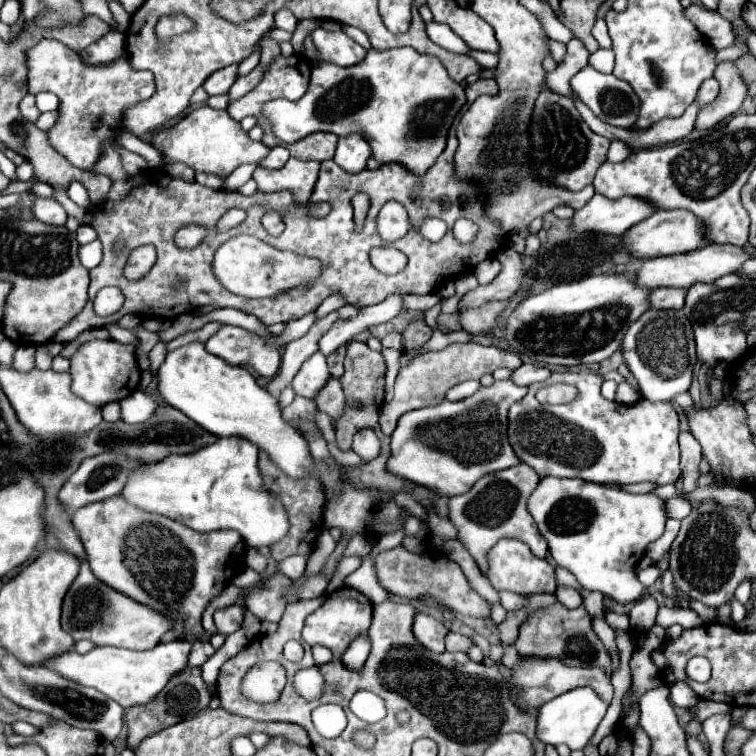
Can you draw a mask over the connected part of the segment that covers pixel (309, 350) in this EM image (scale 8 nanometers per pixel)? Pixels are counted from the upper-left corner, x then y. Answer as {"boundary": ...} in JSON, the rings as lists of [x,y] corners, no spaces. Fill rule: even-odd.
{"boundary":[[[332,311],[332,313],[328,313],[326,317],[318,319],[318,321],[310,327],[310,331],[308,331],[304,337],[300,337],[298,341],[292,341],[292,343],[286,345],[286,351],[284,351],[284,355],[282,355],[280,371],[276,373],[276,377],[272,377],[272,379],[264,385],[264,389],[266,389],[270,395],[280,395],[286,387],[290,387],[290,383],[292,383],[294,375],[298,373],[300,365],[316,351],[318,339],[320,339],[336,321],[338,321],[338,311]]]}

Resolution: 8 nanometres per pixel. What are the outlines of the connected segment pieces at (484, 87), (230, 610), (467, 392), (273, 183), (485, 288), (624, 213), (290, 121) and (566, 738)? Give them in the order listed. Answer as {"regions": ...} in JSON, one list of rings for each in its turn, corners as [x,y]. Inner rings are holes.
{"regions":[[[[478,79],[476,83],[472,83],[472,85],[466,87],[466,95],[468,95],[468,103],[470,105],[474,103],[476,97],[480,97],[484,93],[486,95],[498,95],[498,85],[496,85],[494,79]]],[[[234,605],[234,607],[226,607],[222,611],[214,613],[214,623],[218,633],[222,635],[230,635],[234,631],[240,629],[244,621],[244,605]]],[[[466,381],[466,383],[460,383],[460,385],[456,385],[456,387],[452,387],[452,389],[448,391],[446,399],[448,399],[448,401],[460,401],[460,399],[466,399],[466,397],[474,395],[474,393],[478,391],[478,387],[482,387],[480,381]]],[[[288,159],[282,169],[264,169],[258,167],[252,173],[252,179],[258,183],[258,191],[274,193],[288,189],[298,197],[298,203],[306,203],[318,179],[320,163],[318,161],[300,161]]],[[[512,247],[500,251],[496,257],[502,263],[500,275],[492,283],[478,285],[474,291],[468,291],[460,301],[460,309],[472,307],[472,305],[482,305],[482,303],[488,303],[488,301],[510,299],[520,289],[522,277],[524,277],[522,257]]],[[[596,193],[582,209],[574,213],[574,227],[578,231],[594,231],[604,235],[624,235],[636,223],[648,219],[656,213],[652,203],[640,197],[620,197],[608,199]]],[[[398,47],[388,51],[370,49],[366,57],[352,67],[340,67],[334,63],[316,63],[316,67],[312,67],[310,87],[302,99],[268,101],[262,107],[262,115],[272,123],[272,133],[288,145],[318,131],[330,131],[338,137],[348,137],[356,133],[370,143],[372,157],[380,165],[398,163],[416,177],[422,177],[444,151],[448,129],[464,103],[466,95],[462,85],[450,79],[438,57],[420,55],[412,47]]],[[[578,687],[578,689],[570,689],[564,695],[544,703],[538,711],[538,739],[544,741],[546,745],[568,745],[570,749],[584,749],[596,727],[600,725],[600,721],[606,715],[608,705],[598,697],[598,693],[590,687]]]]}

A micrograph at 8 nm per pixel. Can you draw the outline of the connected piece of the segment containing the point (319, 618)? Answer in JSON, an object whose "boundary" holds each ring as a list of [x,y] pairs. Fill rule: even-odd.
{"boundary":[[[340,587],[338,591],[330,593],[330,597],[314,611],[305,621],[302,639],[308,645],[322,645],[328,647],[336,657],[340,657],[348,645],[358,639],[360,635],[368,637],[368,627],[372,619],[372,603],[360,591],[352,587]]]}

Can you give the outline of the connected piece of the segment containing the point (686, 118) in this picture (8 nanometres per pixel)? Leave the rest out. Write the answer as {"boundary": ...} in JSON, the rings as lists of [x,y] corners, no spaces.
{"boundary":[[[576,99],[576,107],[582,115],[582,119],[588,123],[588,127],[614,141],[620,139],[624,141],[630,149],[648,149],[648,147],[660,147],[666,143],[674,143],[674,141],[682,141],[684,137],[688,137],[694,131],[694,123],[696,123],[696,113],[698,107],[694,107],[694,103],[684,111],[684,115],[677,118],[668,118],[654,123],[648,129],[640,129],[640,131],[632,131],[632,129],[622,129],[622,127],[612,127],[608,123],[604,123],[602,119],[598,119],[584,103],[580,103],[580,99]]]}

